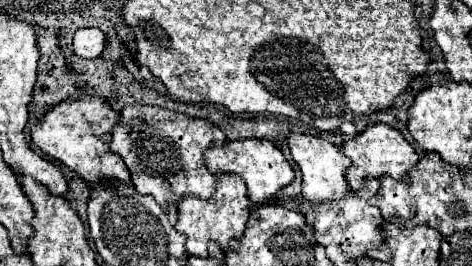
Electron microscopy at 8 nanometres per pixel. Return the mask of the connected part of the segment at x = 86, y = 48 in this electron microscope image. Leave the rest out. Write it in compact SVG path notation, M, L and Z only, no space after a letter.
M80 28L74 34L74 52L82 58L98 58L106 46L106 34L98 28Z

